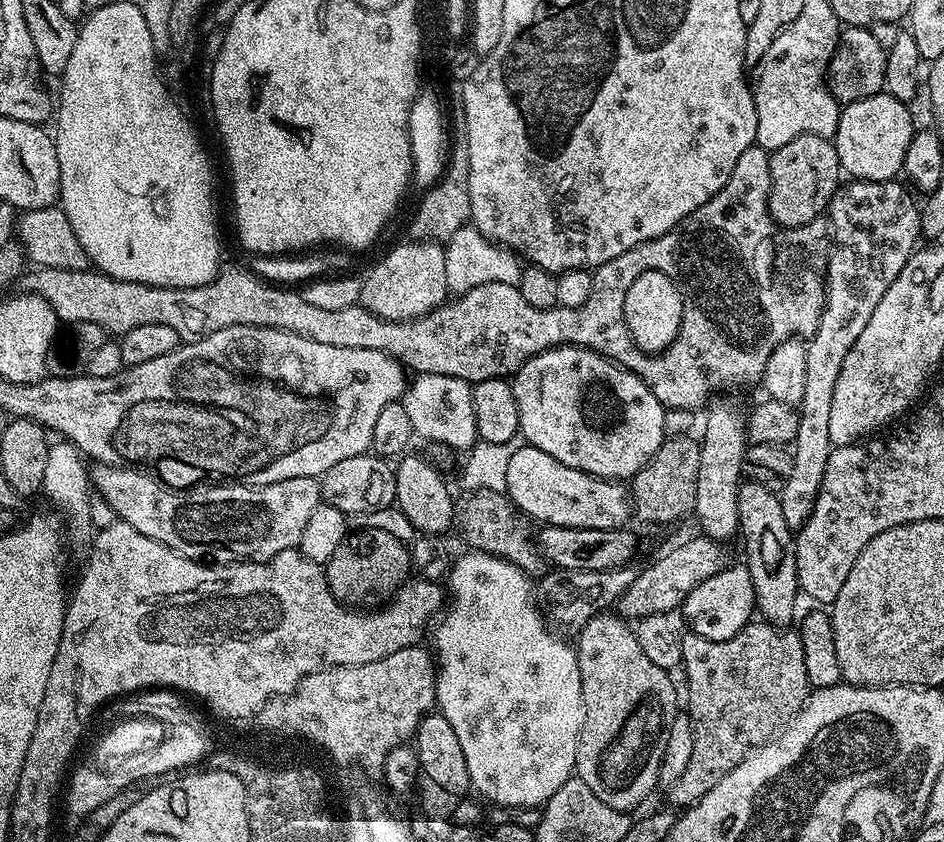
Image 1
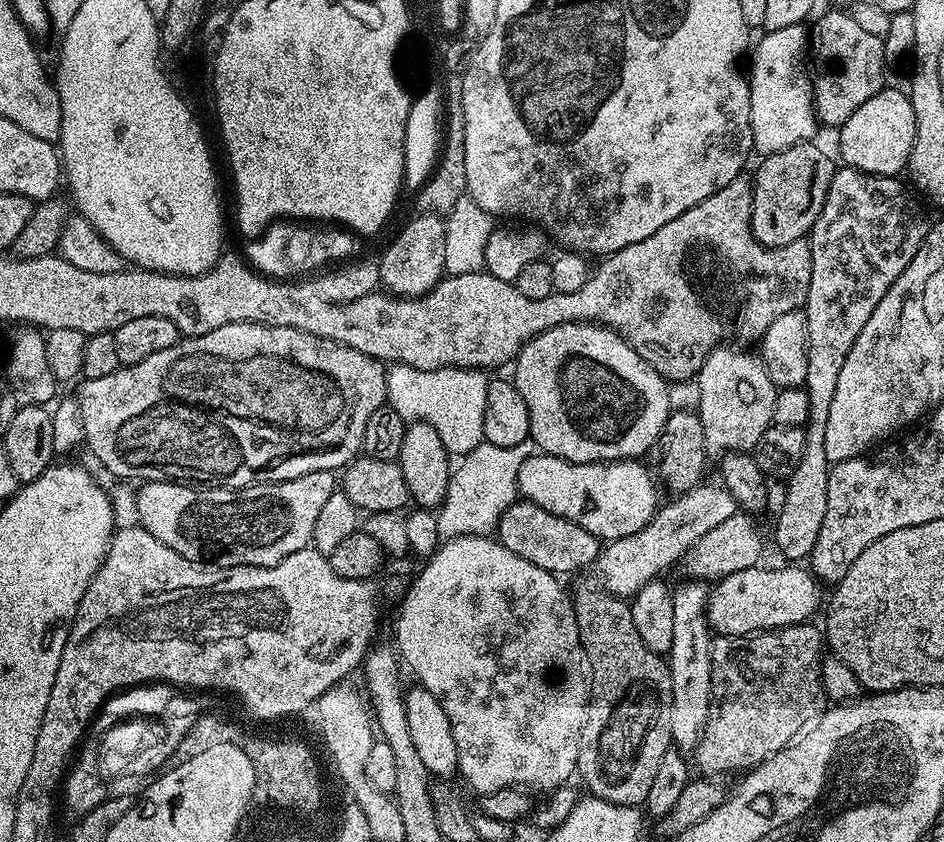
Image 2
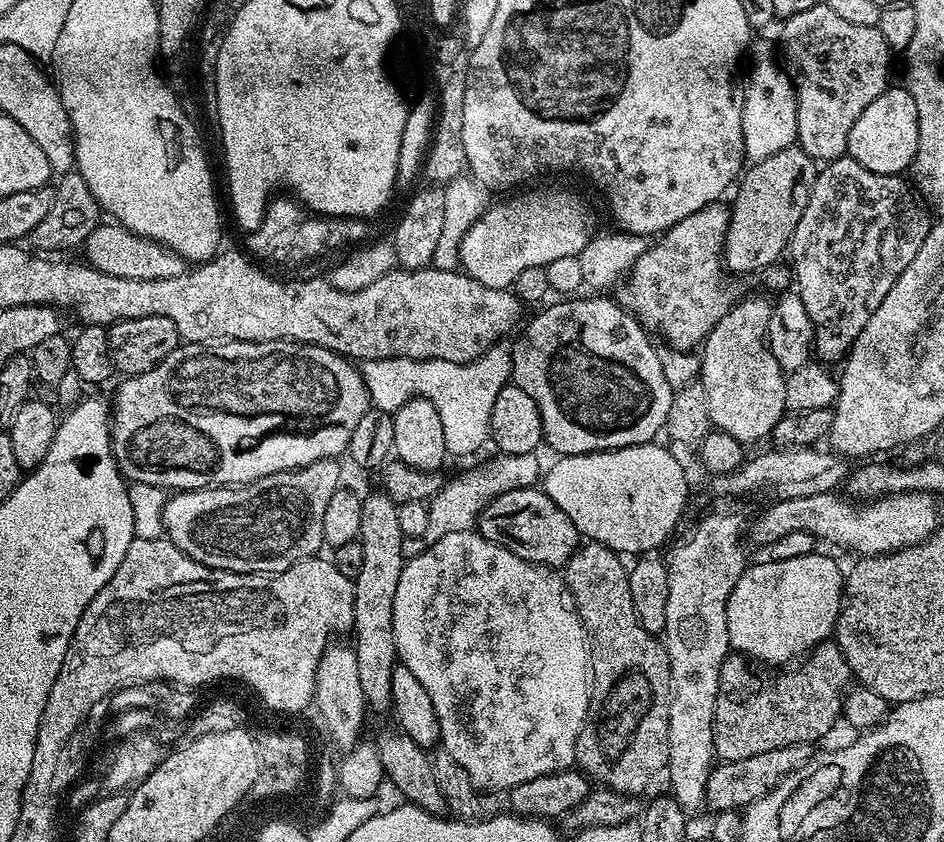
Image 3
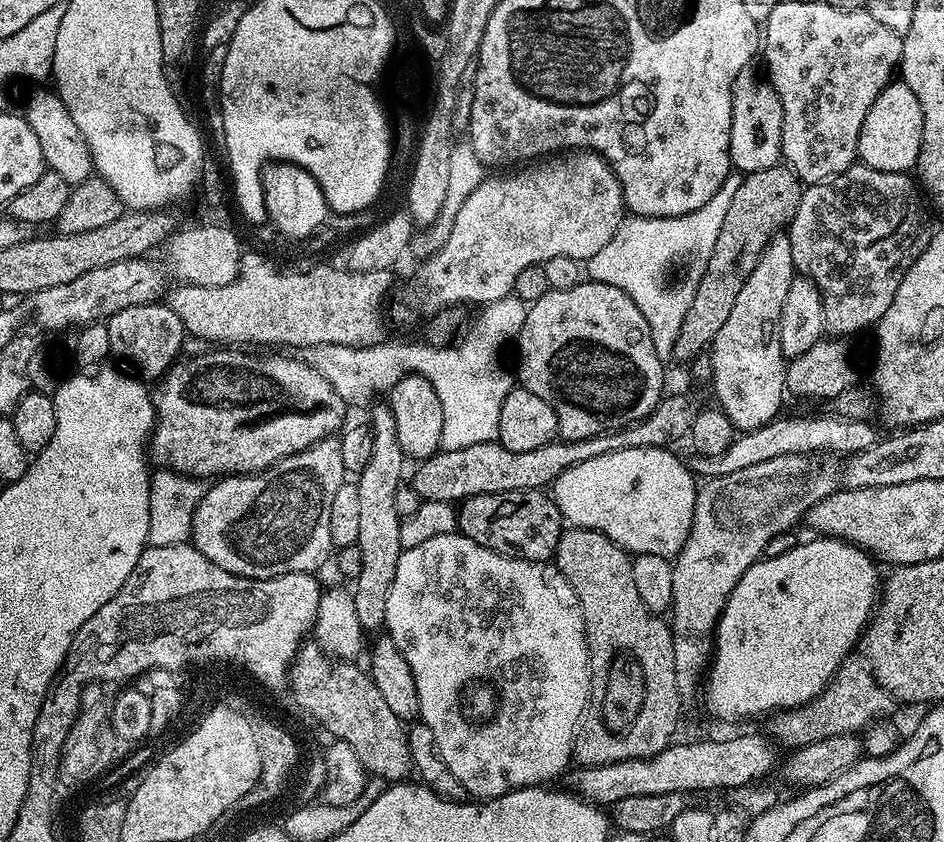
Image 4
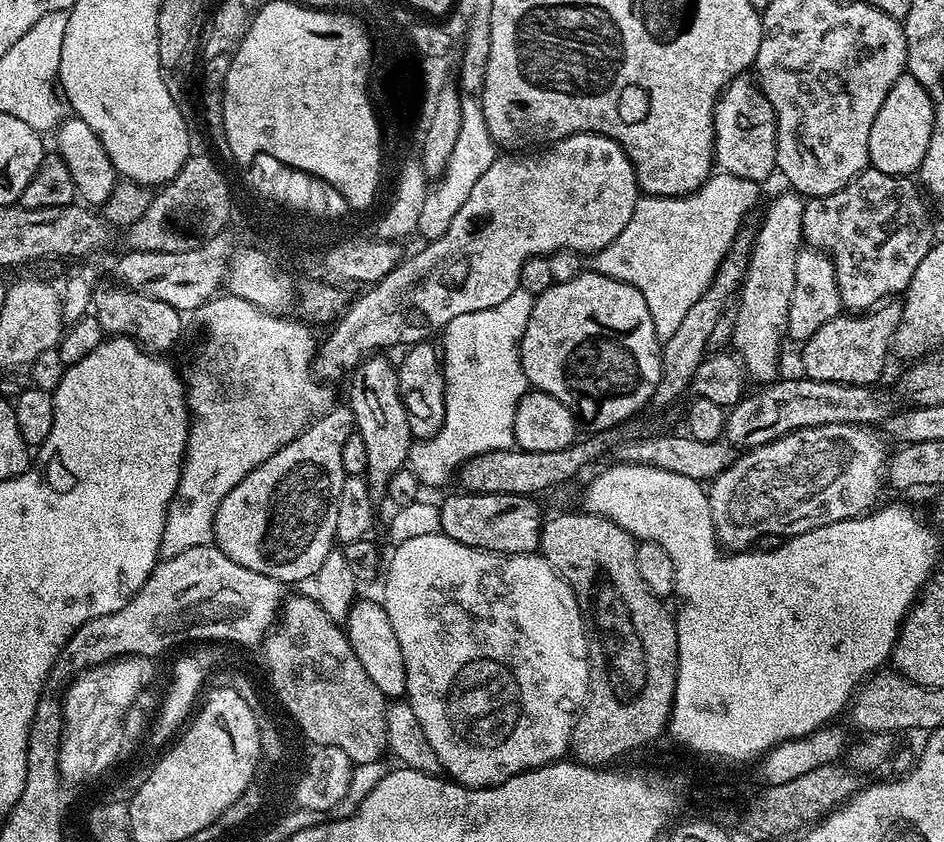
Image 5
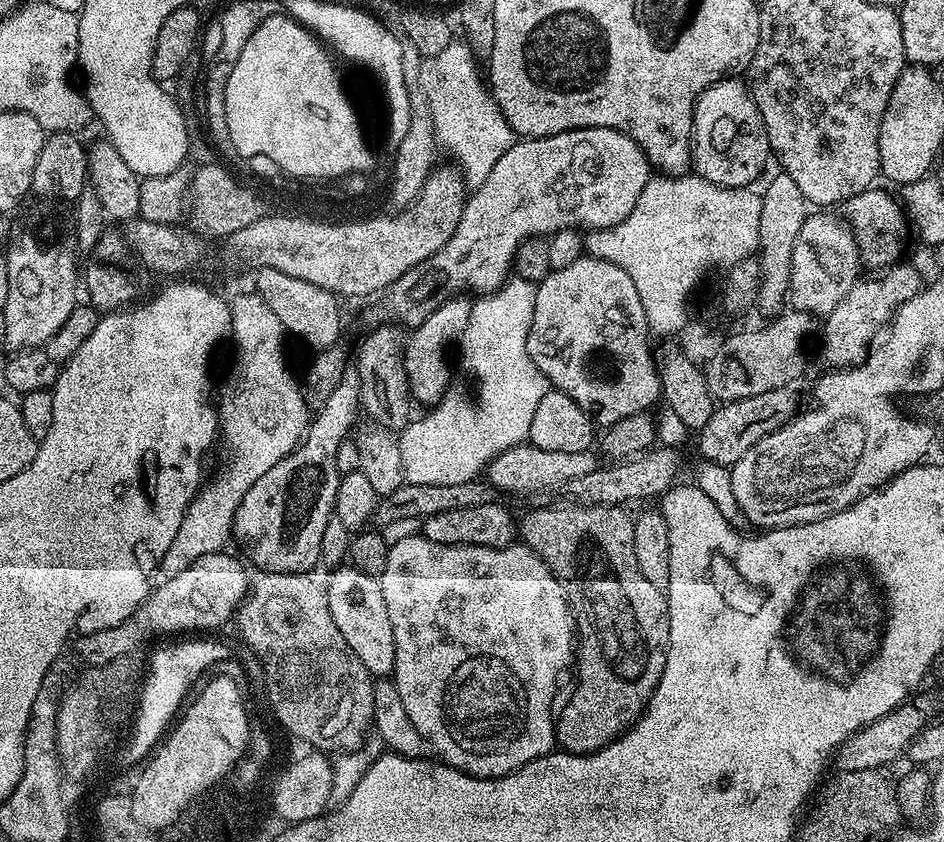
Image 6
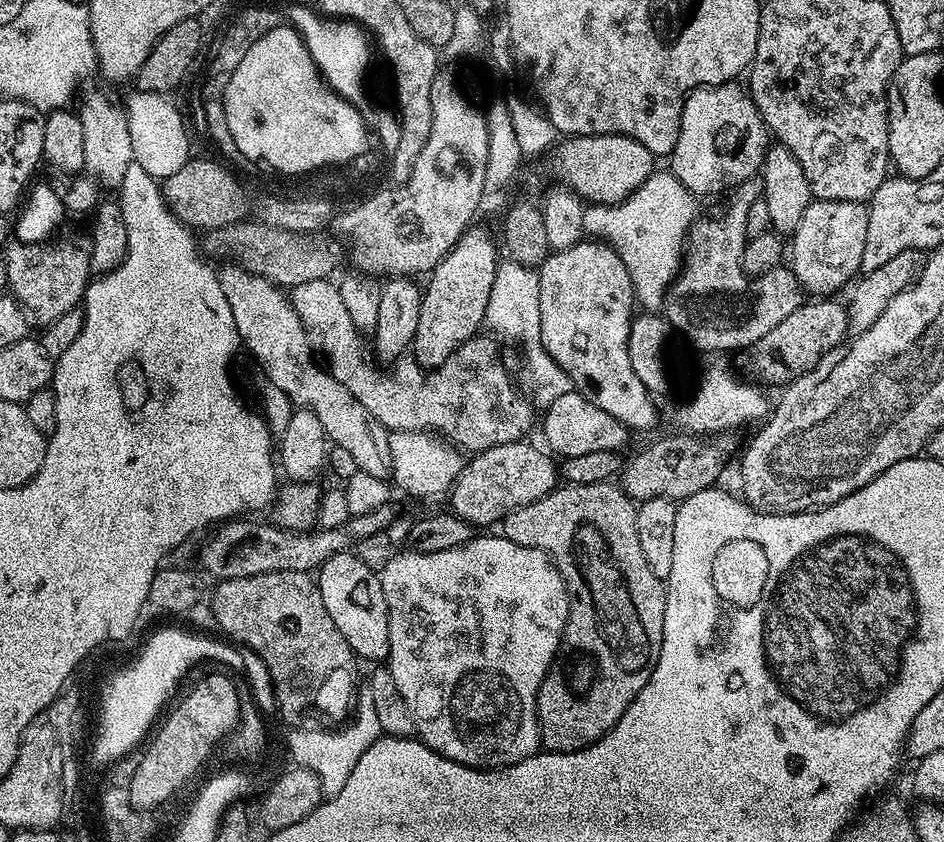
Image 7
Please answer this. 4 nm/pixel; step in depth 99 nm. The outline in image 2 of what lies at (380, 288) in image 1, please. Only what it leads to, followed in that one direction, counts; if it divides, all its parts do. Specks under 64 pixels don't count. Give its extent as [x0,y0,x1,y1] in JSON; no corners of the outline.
[378,214,446,298]

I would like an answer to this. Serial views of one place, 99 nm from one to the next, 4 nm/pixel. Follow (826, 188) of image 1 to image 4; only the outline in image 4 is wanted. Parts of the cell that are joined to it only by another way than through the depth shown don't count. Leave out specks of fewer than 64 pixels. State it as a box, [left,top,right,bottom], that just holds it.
[670,163,801,362]

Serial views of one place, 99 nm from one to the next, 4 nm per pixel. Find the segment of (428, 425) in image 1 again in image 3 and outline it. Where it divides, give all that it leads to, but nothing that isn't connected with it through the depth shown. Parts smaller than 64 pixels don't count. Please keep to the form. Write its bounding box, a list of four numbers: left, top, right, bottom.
[362,342,512,456]

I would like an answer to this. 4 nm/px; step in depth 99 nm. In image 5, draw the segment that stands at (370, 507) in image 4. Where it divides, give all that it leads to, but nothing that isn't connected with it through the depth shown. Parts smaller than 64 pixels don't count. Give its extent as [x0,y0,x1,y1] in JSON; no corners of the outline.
[346,354,414,497]

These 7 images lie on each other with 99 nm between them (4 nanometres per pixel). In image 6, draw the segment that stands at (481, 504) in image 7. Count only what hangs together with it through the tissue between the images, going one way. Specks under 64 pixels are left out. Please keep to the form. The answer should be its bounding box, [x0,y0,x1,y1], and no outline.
[486,443,598,497]

